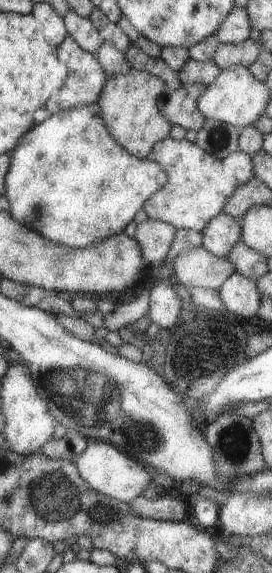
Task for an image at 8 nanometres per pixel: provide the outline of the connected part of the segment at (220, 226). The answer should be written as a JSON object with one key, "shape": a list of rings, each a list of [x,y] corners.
{"shape":[[[219,213],[202,230],[202,247],[218,257],[227,257],[242,237],[242,226],[238,219]]]}

